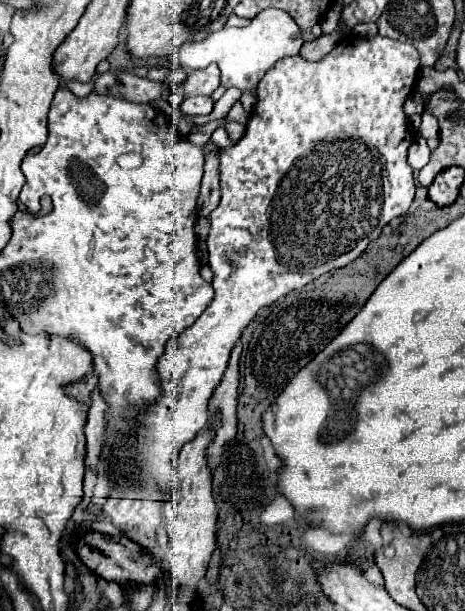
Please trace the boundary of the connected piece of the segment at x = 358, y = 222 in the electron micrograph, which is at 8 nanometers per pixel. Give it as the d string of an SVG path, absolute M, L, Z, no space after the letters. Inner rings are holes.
M345 36L345 40L341 40L337 44L337 48L327 54L323 60L319 62L307 62L303 60L299 54L297 56L289 56L283 58L275 64L275 68L271 68L263 80L257 86L257 104L255 110L249 116L247 122L247 130L243 134L243 138L233 146L233 148L223 148L221 150L221 204L209 214L211 218L211 230L209 230L209 238L207 238L207 246L209 246L209 268L213 270L213 290L215 290L215 298L213 302L207 306L207 310L195 320L193 326L189 326L187 330L183 330L181 334L173 336L167 346L163 356L157 362L157 380L159 380L159 388L161 394L157 396L157 400L153 400L151 404L147 404L145 408L141 408L141 416L137 418L137 432L135 438L123 446L111 446L107 450L101 452L103 456L103 468L107 470L107 474L115 476L115 480L127 480L133 484L153 484L161 494L169 496L169 484L171 478L175 474L175 462L179 456L179 450L183 444L187 444L191 438L195 438L205 426L207 426L207 404L209 398L213 396L213 390L219 386L227 362L229 362L229 354L235 346L235 342L239 340L243 328L257 316L257 312L269 304L273 304L275 300L287 296L291 290L295 288L303 288L305 284L313 282L315 278L343 268L349 262L353 262L367 246L371 240L381 236L381 230L397 216L403 216L415 196L415 182L411 176L411 166L407 162L407 150L409 146L415 142L415 130L409 124L407 126L407 114L403 112L403 104L407 100L407 96L413 92L415 82L417 82L417 74L419 74L419 52L415 46L407 44L407 42L399 42L399 40L387 40L383 36L375 36L375 38L361 38L361 36ZM305 236L315 236L315 242L305 242Z

